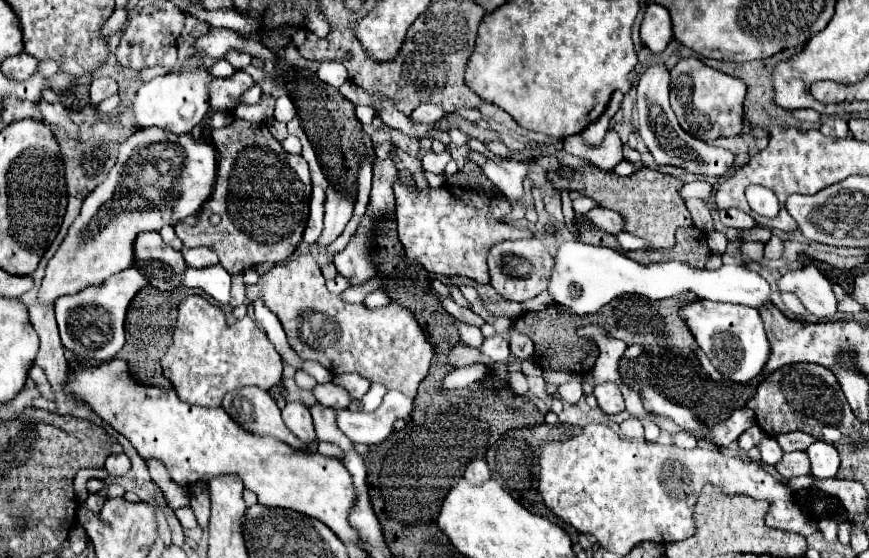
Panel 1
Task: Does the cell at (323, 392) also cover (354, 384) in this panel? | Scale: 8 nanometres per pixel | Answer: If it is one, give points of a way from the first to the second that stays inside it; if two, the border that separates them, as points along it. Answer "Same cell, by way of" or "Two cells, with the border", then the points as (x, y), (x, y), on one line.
Two cells, with the border (332, 381), (334, 384), (337, 384), (338, 386), (345, 388), (350, 393), (350, 396), (353, 398), (353, 400)

